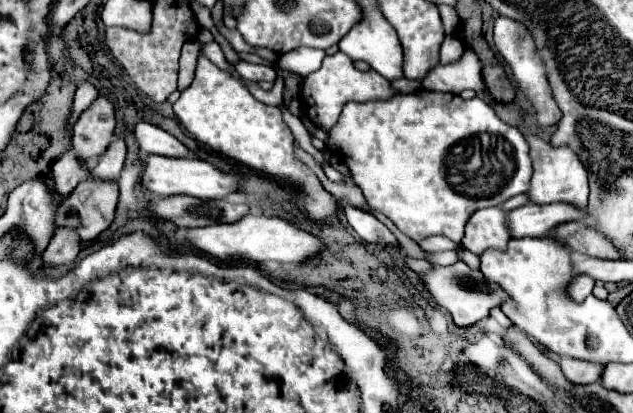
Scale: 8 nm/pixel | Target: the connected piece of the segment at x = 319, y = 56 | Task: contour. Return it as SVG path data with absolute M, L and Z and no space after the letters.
M297 48L287 52L285 56L281 56L281 66L283 70L295 72L301 77L306 77L308 74L317 71L321 67L325 51L313 48Z

